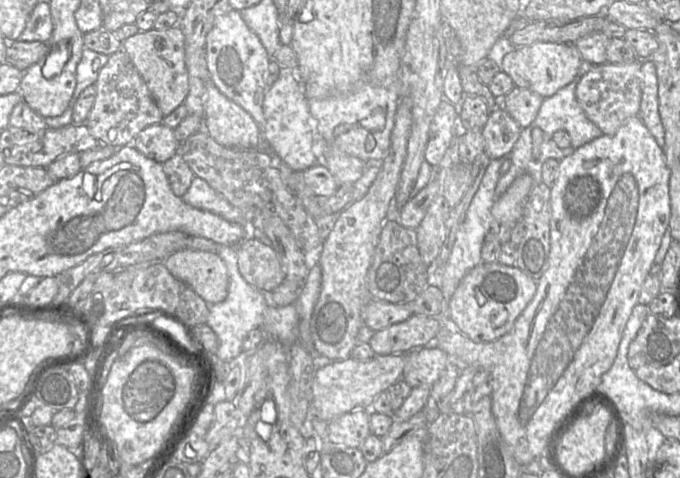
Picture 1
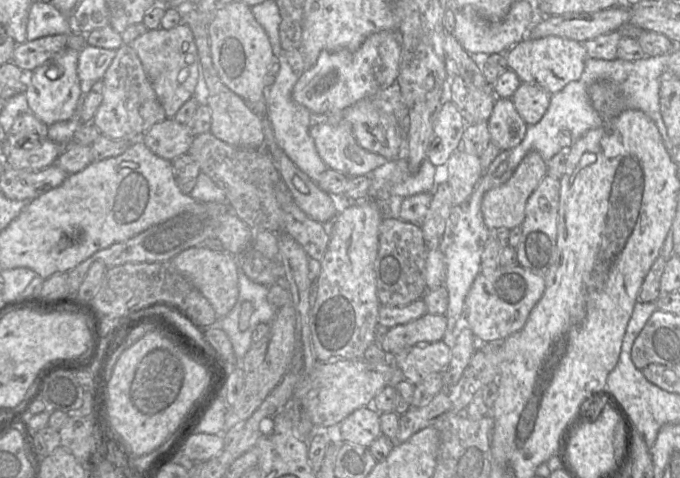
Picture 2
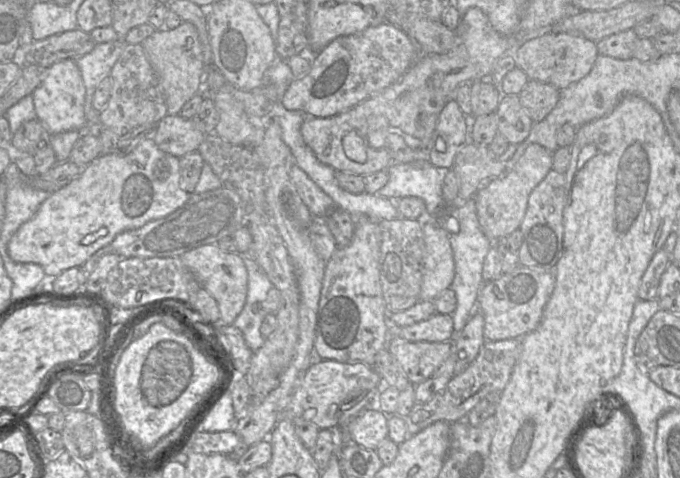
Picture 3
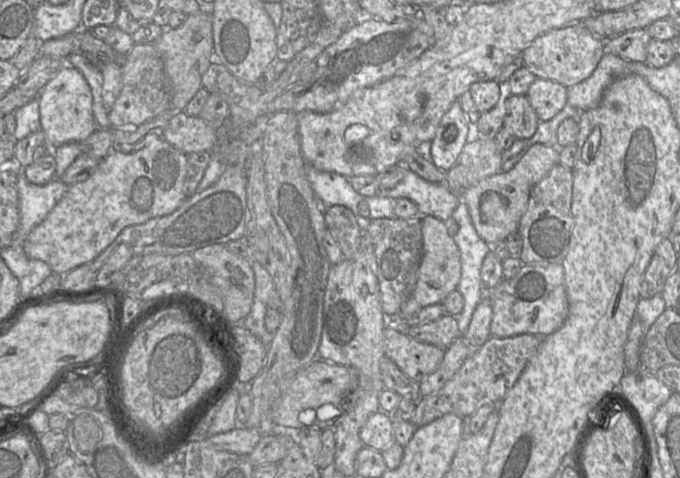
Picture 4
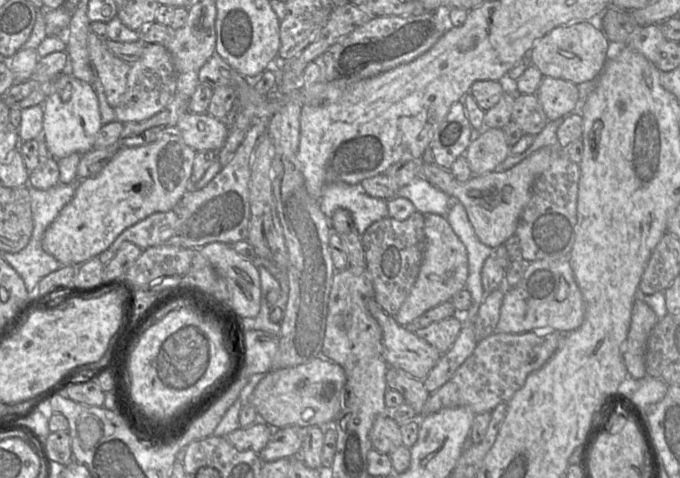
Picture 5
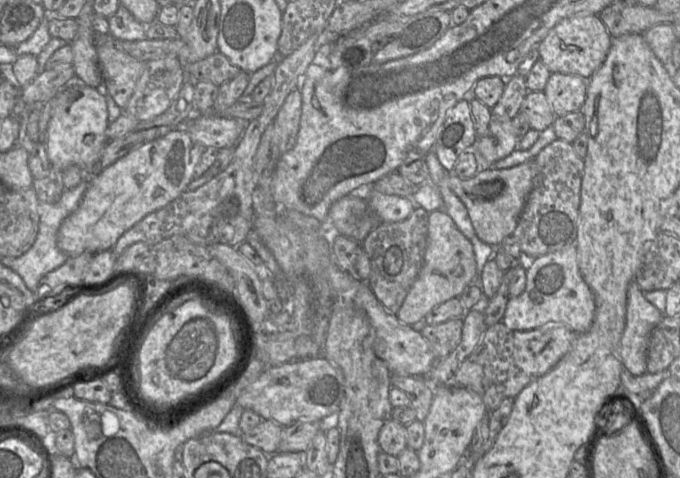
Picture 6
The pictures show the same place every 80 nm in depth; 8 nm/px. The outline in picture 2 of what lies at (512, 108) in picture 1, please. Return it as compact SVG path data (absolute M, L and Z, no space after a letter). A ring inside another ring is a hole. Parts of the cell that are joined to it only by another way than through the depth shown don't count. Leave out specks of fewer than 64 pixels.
M522 82L511 100L524 122L532 125L542 119L549 107L551 95L538 85Z

